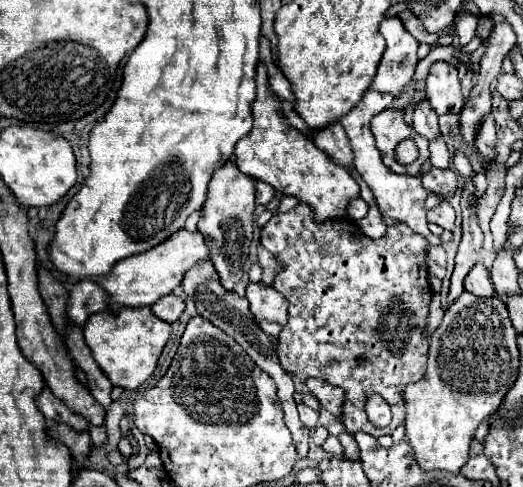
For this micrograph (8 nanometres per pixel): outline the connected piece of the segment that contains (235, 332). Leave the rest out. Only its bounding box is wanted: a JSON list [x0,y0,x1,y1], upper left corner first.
[182,261,310,459]

